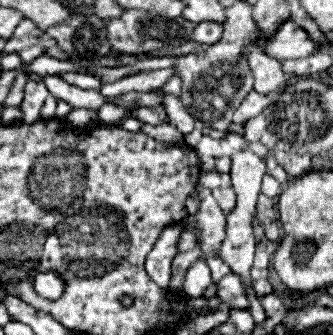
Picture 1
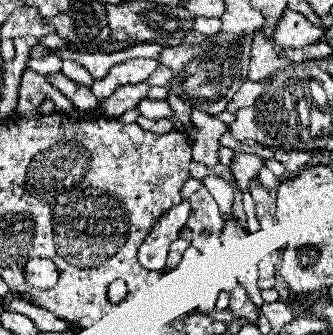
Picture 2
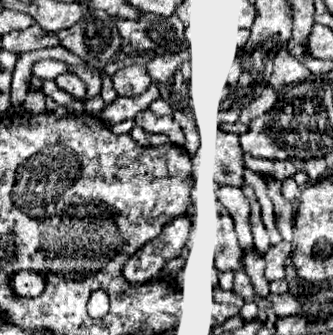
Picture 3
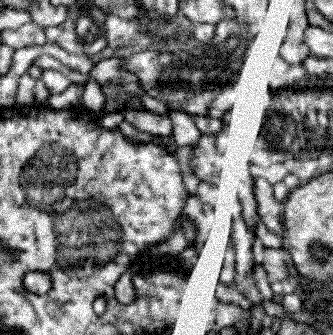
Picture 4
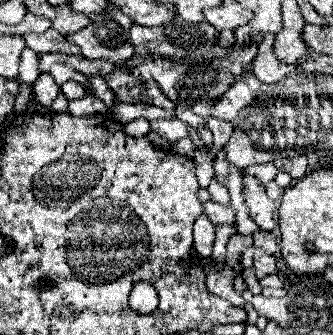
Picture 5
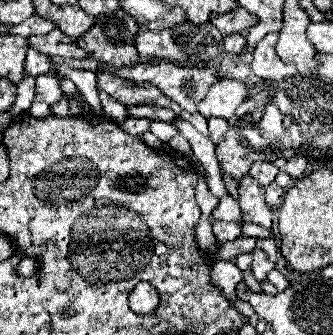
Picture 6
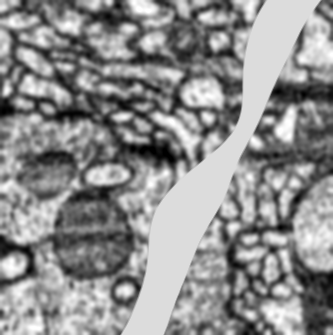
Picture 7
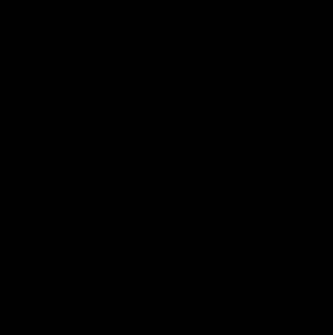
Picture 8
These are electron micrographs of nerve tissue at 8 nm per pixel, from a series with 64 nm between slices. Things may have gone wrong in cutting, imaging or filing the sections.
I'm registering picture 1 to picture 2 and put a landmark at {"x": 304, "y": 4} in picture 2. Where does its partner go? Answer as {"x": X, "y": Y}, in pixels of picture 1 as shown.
{"x": 311, "y": 17}

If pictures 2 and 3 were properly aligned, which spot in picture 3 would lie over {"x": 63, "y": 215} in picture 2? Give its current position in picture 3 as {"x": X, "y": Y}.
{"x": 50, "y": 226}

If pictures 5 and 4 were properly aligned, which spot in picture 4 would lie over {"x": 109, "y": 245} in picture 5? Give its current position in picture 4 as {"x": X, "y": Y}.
{"x": 91, "y": 240}

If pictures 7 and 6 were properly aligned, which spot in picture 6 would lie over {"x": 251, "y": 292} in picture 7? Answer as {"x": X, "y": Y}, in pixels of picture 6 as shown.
{"x": 241, "y": 288}

